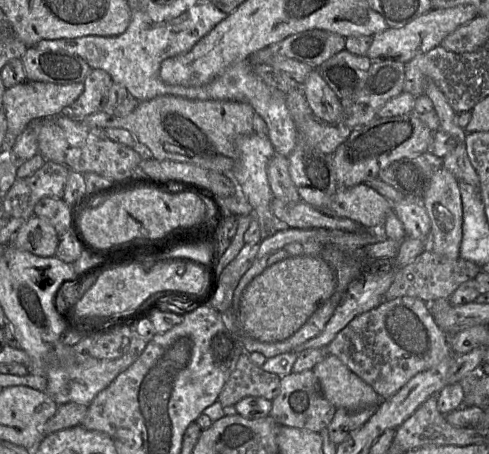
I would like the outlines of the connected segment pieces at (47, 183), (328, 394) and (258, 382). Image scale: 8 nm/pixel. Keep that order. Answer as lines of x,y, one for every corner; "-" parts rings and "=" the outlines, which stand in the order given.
48,160
34,174
16,179
3,197
3,215
27,220
41,198
62,199
68,173
66,166
=
327,355
312,369
325,398
336,408
359,410
378,406
382,398
338,357
=
243,353
219,393
217,401
223,407
234,406
247,396
272,401
280,391
280,381
279,375
263,370
249,359
248,353

